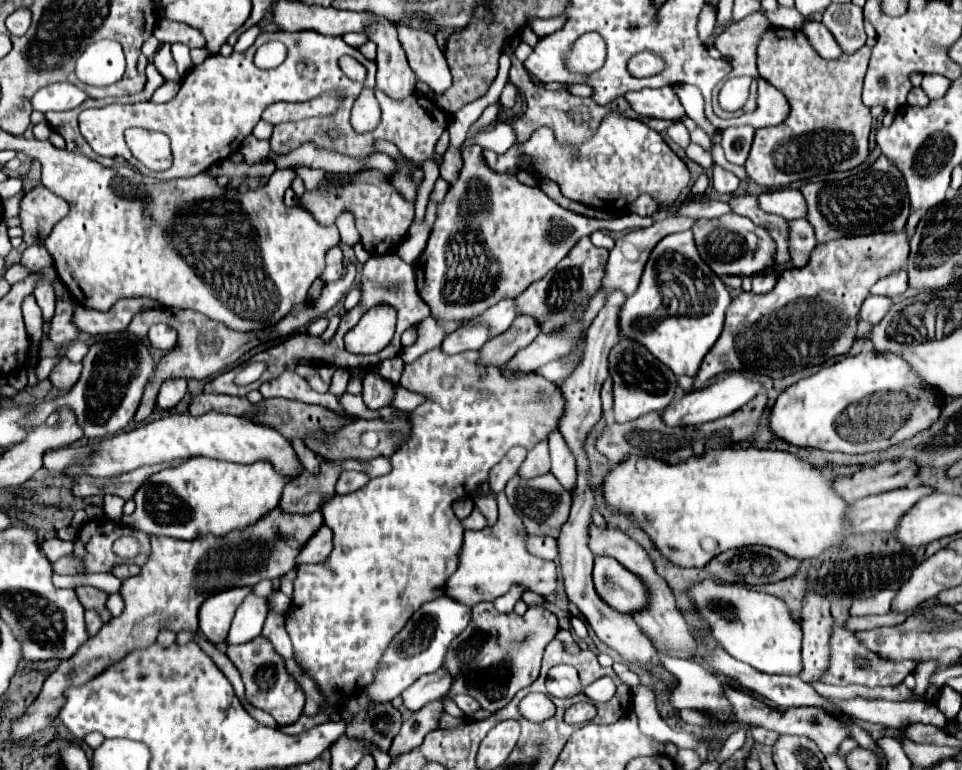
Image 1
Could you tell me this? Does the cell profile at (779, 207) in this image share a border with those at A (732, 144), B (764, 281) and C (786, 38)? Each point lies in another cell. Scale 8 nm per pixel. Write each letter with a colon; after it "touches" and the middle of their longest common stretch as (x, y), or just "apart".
A: apart
B: apart
C: touches (775, 188)

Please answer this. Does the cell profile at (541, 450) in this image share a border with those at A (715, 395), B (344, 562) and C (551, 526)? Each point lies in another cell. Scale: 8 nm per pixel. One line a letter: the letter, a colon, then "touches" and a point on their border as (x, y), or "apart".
A: apart
B: touches (538, 442)
C: touches (532, 477)

